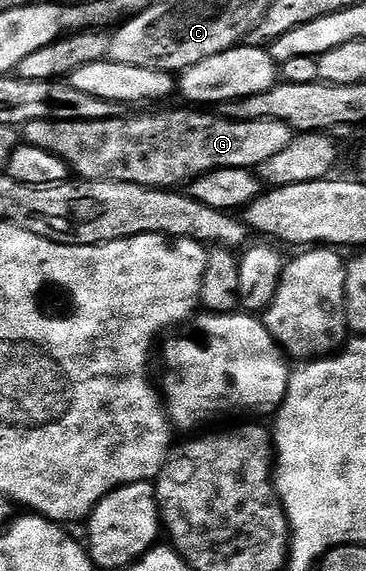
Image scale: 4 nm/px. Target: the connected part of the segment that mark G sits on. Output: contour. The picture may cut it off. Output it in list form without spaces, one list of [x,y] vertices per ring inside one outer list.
[[[201,109],[174,110],[171,114],[138,114],[108,120],[76,120],[57,122],[56,120],[32,120],[21,127],[20,138],[27,146],[44,148],[52,156],[60,156],[68,164],[71,175],[87,182],[123,182],[155,188],[182,188],[199,178],[220,168],[257,168],[271,159],[295,138],[295,131],[288,124],[276,120],[252,120],[237,122],[235,118],[223,118],[221,113],[201,114]]]

